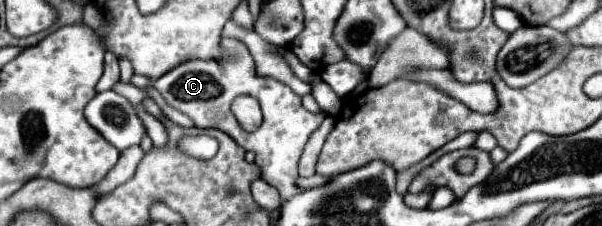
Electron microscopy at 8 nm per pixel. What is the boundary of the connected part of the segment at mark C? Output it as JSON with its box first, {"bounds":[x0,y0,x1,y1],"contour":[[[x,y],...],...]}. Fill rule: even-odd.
{"bounds":[113,38,325,200],"contour":[[[223,38],[221,40],[223,48],[227,50],[225,60],[189,60],[179,64],[177,68],[169,70],[161,78],[153,82],[153,86],[147,88],[137,88],[133,84],[117,84],[113,90],[127,100],[131,100],[135,106],[141,104],[145,98],[153,98],[157,106],[167,114],[167,118],[183,128],[191,128],[193,122],[197,128],[219,128],[221,132],[229,134],[239,146],[255,154],[255,164],[261,170],[261,180],[267,184],[275,186],[281,194],[283,200],[295,196],[301,192],[301,188],[295,186],[297,178],[297,162],[301,158],[301,152],[313,134],[317,126],[323,122],[325,114],[311,114],[303,108],[301,96],[297,96],[289,86],[283,82],[269,78],[269,76],[259,76],[255,70],[255,62],[243,42],[237,42],[235,38]],[[239,94],[251,94],[253,98],[259,100],[261,110],[263,110],[263,124],[255,132],[245,132],[235,116],[229,112],[229,106],[233,98]],[[187,116],[189,118],[187,118]],[[193,120],[193,122],[191,122]]]}

